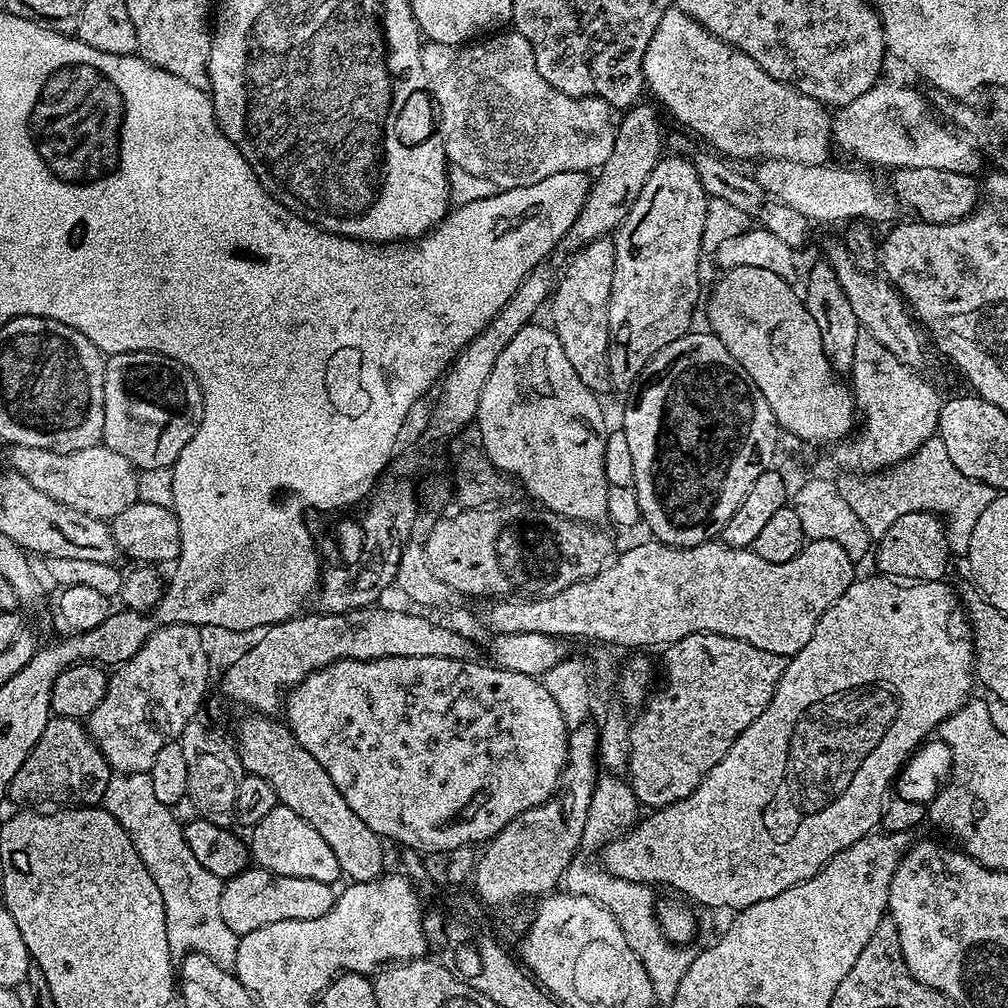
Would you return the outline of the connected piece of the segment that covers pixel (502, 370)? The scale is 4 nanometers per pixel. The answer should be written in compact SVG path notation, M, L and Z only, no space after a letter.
M540 322L527 324L525 328L518 330L518 334L514 334L514 338L510 338L510 346L506 346L506 350L502 350L502 354L498 354L498 362L494 362L494 370L490 370L490 378L486 378L482 398L478 398L474 428L480 431L479 447L484 455L490 458L490 462L494 462L494 466L498 466L503 472L508 473L513 481L520 483L521 480L525 490L533 496L531 499L539 507L548 508L554 514L562 514L567 520L578 520L581 524L593 526L599 525L608 520L609 482L606 478L604 459L606 458L606 438L610 431L609 425L604 425L604 412L600 409L600 400L601 397L597 393L591 392L582 382L582 378L578 378L578 374L574 374L574 366L570 366L570 358L566 358L566 350L562 350L562 342L558 342L555 331L548 326L543 328Z

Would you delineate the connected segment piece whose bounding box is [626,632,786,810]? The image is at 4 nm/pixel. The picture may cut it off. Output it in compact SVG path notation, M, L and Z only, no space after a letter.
M691 632L686 638L667 645L663 652L664 692L653 695L643 705L644 713L631 721L628 734L630 758L626 776L637 801L648 810L665 808L698 790L702 778L726 758L742 730L770 706L786 663L785 657L770 654L770 650L758 650L758 646L750 646L742 638L713 632Z

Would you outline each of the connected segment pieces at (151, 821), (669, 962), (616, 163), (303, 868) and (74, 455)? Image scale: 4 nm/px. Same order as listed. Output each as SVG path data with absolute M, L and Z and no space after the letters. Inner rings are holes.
M121 772L114 774L106 786L102 806L126 830L142 866L150 870L166 914L166 938L173 957L183 958L189 952L206 954L218 966L229 970L236 967L236 951L240 936L226 922L222 922L220 899L224 881L219 880L186 846L184 824L176 821L171 807L154 795L154 782L147 772Z
M583 858L577 859L568 869L566 888L575 896L590 896L605 908L612 909L622 926L622 934L626 934L626 942L630 942L634 954L638 954L642 966L646 966L650 974L657 1001L664 1006L671 1005L674 990L678 990L678 982L682 982L682 974L686 974L694 952L691 947L673 944L664 936L660 920L656 917L658 896L652 893L655 891L647 884L635 884L622 878L614 878L599 863L591 864Z
M644 103L633 104L621 115L624 116L621 120L619 117L614 150L610 150L610 158L606 158L604 165L595 173L596 181L593 182L592 189L588 192L588 201L581 206L576 221L565 232L563 229L558 240L559 251L571 254L590 242L611 237L634 206L634 202L638 202L638 194L642 194L646 178L665 151L664 128L660 125L661 113L655 103Z
M277 806L266 814L258 823L251 825L250 856L255 867L265 868L286 878L310 878L314 882L326 882L335 885L336 879L341 879L342 873L338 866L338 858L334 858L334 850L326 843L326 838L310 826L294 810Z
M103 443L90 446L86 450L73 452L55 452L36 446L11 445L11 471L22 474L30 486L50 494L58 502L70 506L74 510L82 510L82 514L90 514L90 518L98 518L110 522L126 506L136 503L140 492L138 469L122 454L105 448Z

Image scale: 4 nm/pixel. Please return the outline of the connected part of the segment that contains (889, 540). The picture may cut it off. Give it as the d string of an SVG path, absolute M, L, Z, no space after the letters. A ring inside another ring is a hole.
M915 512L902 514L886 534L879 537L874 548L874 558L881 573L901 582L927 582L944 580L944 571L948 568L948 533L944 522L932 512ZM880 544L880 545L879 545Z

